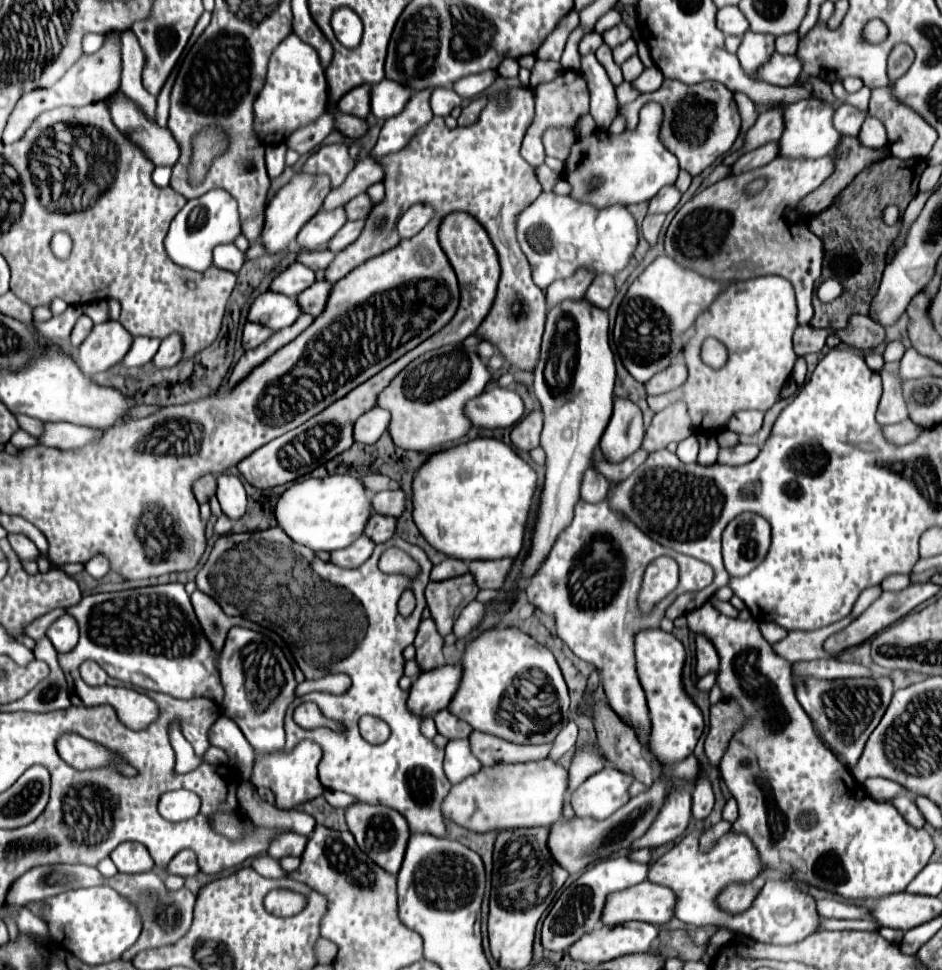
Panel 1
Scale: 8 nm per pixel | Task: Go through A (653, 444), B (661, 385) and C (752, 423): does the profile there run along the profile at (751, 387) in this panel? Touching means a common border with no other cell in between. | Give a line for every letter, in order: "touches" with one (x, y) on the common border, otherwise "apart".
A: touches (685, 407)
B: touches (677, 386)
C: touches (740, 411)

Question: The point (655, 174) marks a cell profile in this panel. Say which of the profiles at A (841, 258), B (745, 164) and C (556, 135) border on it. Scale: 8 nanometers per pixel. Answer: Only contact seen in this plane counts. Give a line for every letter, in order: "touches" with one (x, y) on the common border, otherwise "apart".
A: apart
B: apart
C: touches (570, 149)

